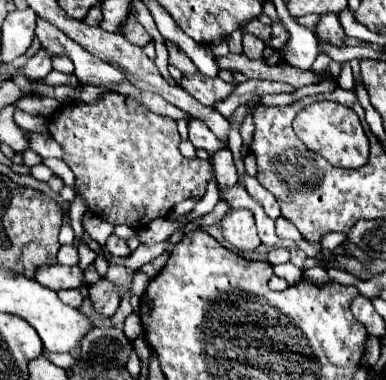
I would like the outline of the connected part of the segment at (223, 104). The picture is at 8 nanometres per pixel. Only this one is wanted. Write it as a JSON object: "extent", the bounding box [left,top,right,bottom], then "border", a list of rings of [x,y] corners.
{"extent":[215,79,295,111],"border":[[[249,79],[239,83],[237,89],[223,101],[215,103],[217,111],[235,111],[241,103],[247,103],[253,97],[261,97],[267,93],[295,93],[295,87],[281,83],[281,81],[267,81],[267,79]]]}

